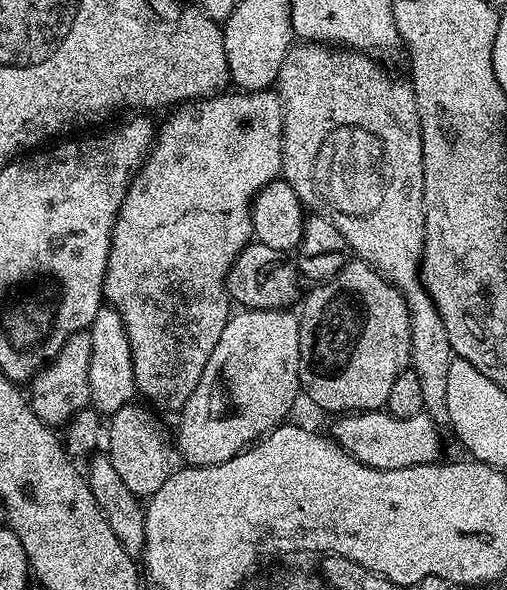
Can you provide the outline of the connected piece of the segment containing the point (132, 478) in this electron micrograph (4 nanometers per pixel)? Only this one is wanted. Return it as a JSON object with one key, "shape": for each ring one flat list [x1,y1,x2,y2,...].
{"shape":[[131,402,124,405,118,412,109,417,106,426,107,453,116,472,122,481,138,498,149,498,157,492,167,480,172,471,170,452,172,442,163,424,158,420,159,415,149,407,136,406]]}

